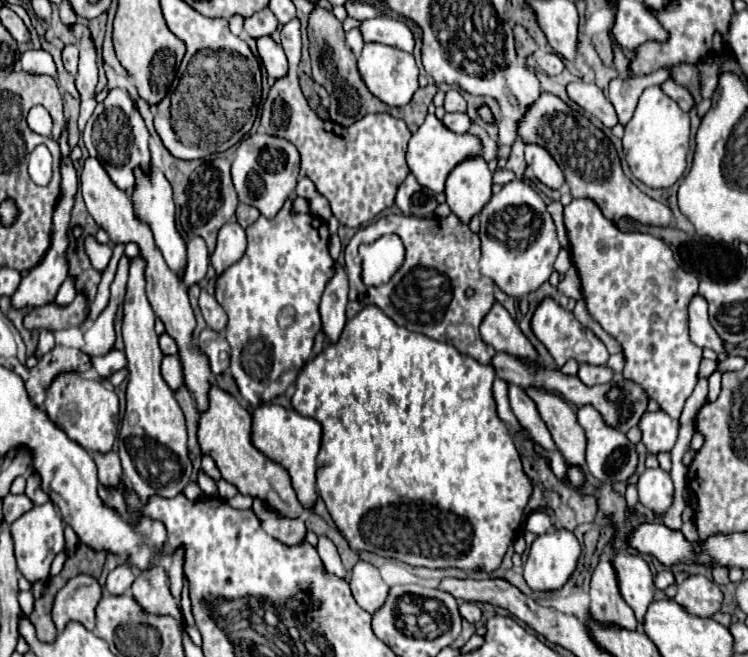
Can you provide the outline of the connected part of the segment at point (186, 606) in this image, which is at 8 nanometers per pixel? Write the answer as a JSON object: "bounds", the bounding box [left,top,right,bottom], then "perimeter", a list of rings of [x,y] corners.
{"bounds":[180,577,195,626],"perimeter":[[[185,577],[183,581],[184,583],[183,583],[183,589],[181,592],[181,599],[180,599],[181,608],[187,624],[193,626],[195,625],[195,620],[192,614],[192,606],[189,598],[188,581]]]}

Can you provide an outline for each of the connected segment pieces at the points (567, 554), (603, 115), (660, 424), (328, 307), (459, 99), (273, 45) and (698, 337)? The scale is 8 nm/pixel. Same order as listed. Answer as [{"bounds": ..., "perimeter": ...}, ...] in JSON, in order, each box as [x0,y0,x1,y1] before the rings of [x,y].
[{"bounds":[523,530,581,592],"perimeter":[[[557,530],[539,536],[523,566],[525,582],[539,592],[559,590],[577,566],[581,546],[573,532]]]},{"bounds":[567,80,617,128],"perimeter":[[[581,80],[571,82],[567,86],[567,94],[583,110],[587,110],[593,116],[597,116],[607,128],[613,128],[617,124],[617,116],[615,116],[613,104],[607,100],[607,96],[603,94],[603,90],[597,88],[595,84],[585,84]]]},{"bounds":[639,410,679,454],"perimeter":[[[663,410],[643,412],[643,420],[639,420],[639,430],[643,434],[643,444],[651,454],[671,450],[677,442],[679,422],[669,418]]]},{"bounds":[319,264,347,344],"perimeter":[[[337,264],[335,276],[329,280],[321,304],[319,304],[319,314],[321,314],[321,330],[325,334],[325,344],[335,344],[345,328],[345,306],[347,306],[347,274],[345,270]]]},{"bounds":[445,90,467,112],"perimeter":[[[447,90],[445,94],[445,110],[447,112],[465,112],[467,104],[465,104],[465,98],[461,96],[459,90]]]},{"bounds":[257,36,287,78],"perimeter":[[[261,36],[257,40],[257,52],[263,60],[263,66],[271,78],[281,78],[287,72],[287,58],[283,48],[271,38],[271,36]]]},{"bounds":[689,296,723,354],"perimeter":[[[695,296],[689,304],[689,334],[693,344],[711,348],[717,354],[723,352],[723,340],[719,340],[719,334],[715,328],[711,328],[711,322],[707,318],[707,302],[701,296]]]}]

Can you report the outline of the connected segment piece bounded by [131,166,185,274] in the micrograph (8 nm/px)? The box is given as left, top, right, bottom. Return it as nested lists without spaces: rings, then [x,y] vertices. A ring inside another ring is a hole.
[[[151,166],[151,174],[149,176],[145,176],[139,168],[135,168],[135,178],[137,178],[137,186],[131,192],[135,214],[137,214],[139,220],[143,220],[143,222],[147,222],[151,226],[151,232],[155,236],[155,244],[161,250],[167,266],[173,272],[181,274],[181,270],[185,266],[185,242],[183,242],[181,234],[175,228],[175,204],[173,204],[171,186],[169,186],[165,176],[155,166]]]

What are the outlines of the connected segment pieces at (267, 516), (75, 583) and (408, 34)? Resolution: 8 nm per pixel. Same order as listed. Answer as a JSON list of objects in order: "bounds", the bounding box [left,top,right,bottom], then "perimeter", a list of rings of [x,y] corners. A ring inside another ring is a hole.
[{"bounds":[253,500,305,544],"perimeter":[[[253,500],[253,512],[261,520],[261,526],[267,534],[273,538],[285,542],[285,544],[299,544],[305,538],[305,524],[303,518],[287,518],[279,516],[275,510],[271,510],[263,500]]]},{"bounds":[53,574,101,632],"perimeter":[[[79,574],[71,578],[55,596],[53,622],[57,632],[63,632],[71,620],[81,622],[87,630],[95,628],[95,608],[101,600],[101,586],[95,578]]]},{"bounds":[359,16,415,52],"perimeter":[[[387,16],[363,20],[359,30],[361,30],[363,42],[379,42],[387,46],[397,46],[405,52],[411,52],[415,44],[413,32],[407,28],[407,24],[403,24],[401,20],[387,18]]]}]

